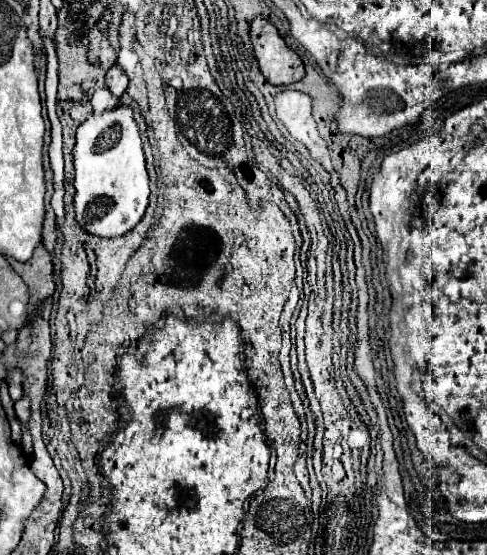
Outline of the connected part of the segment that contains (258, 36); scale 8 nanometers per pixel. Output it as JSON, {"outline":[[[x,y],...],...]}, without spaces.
{"outline":[[[256,16],[250,24],[250,42],[258,68],[270,84],[280,86],[302,80],[304,76],[302,60],[294,50],[286,46],[278,30],[262,16]]]}

